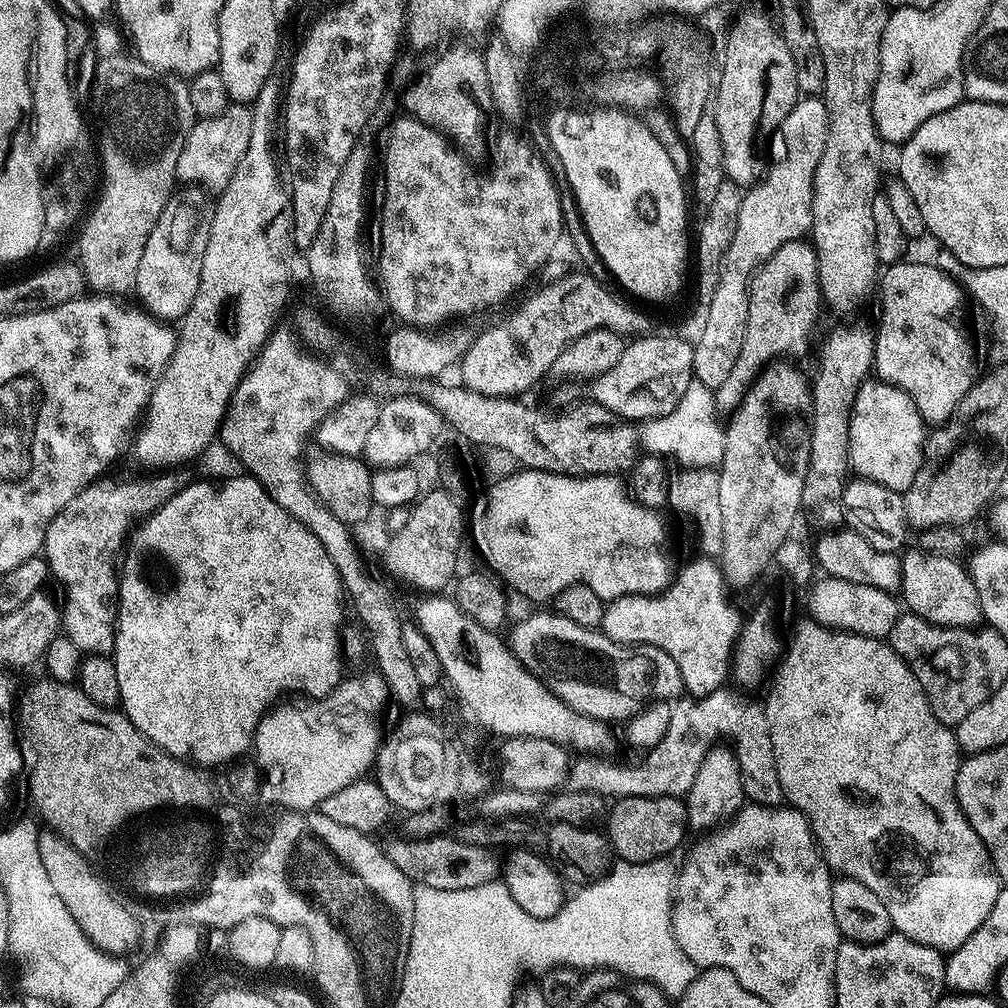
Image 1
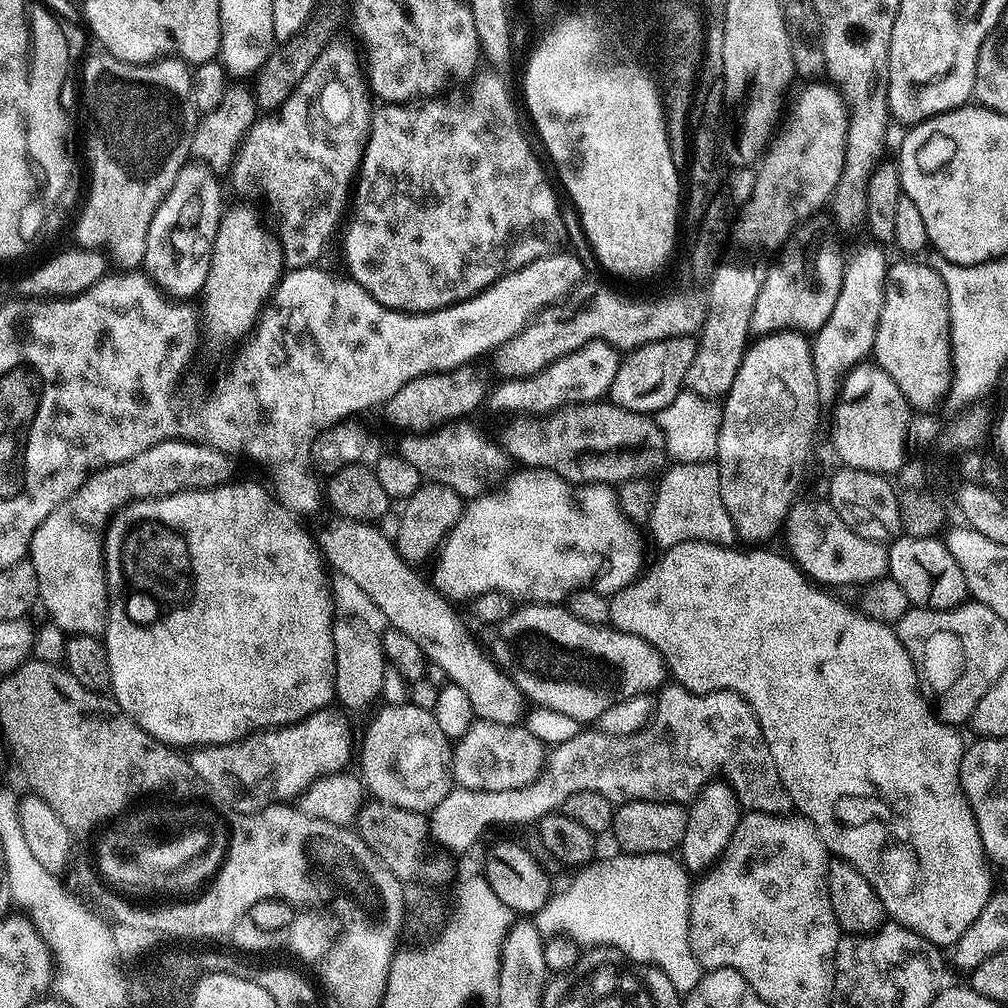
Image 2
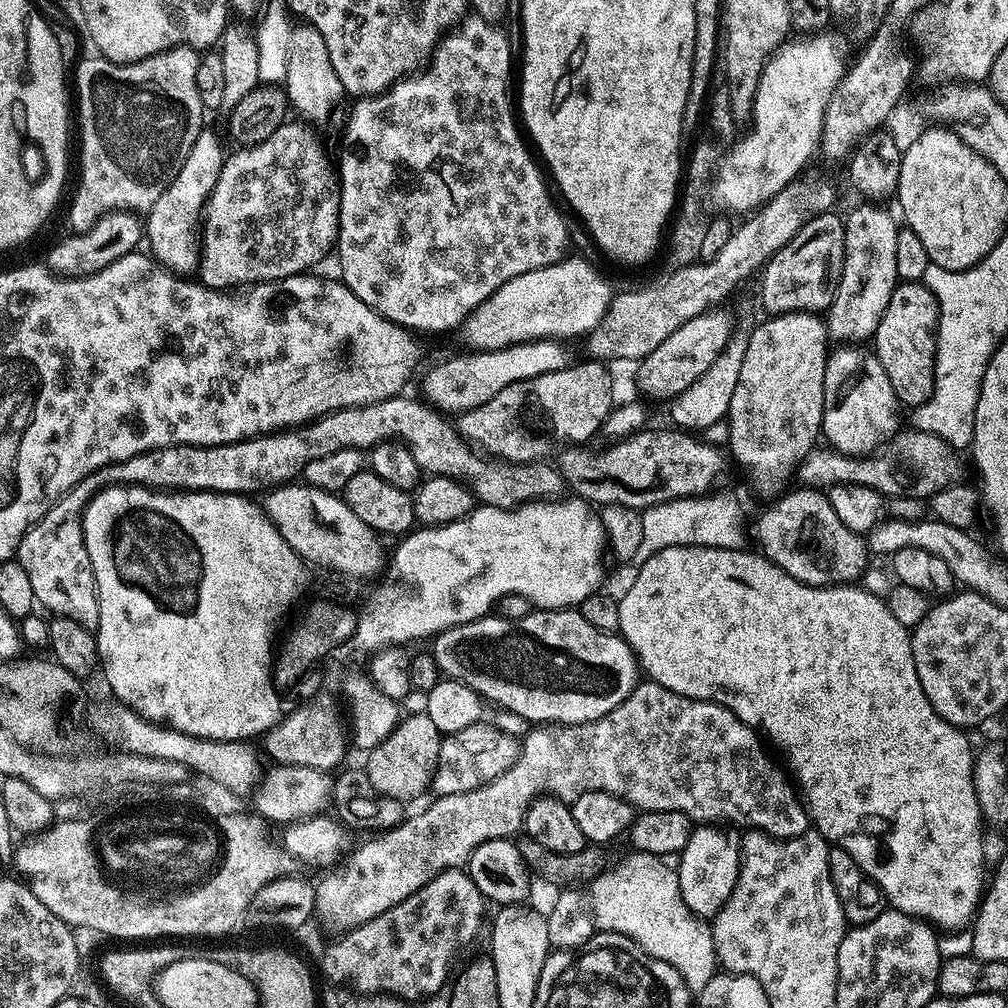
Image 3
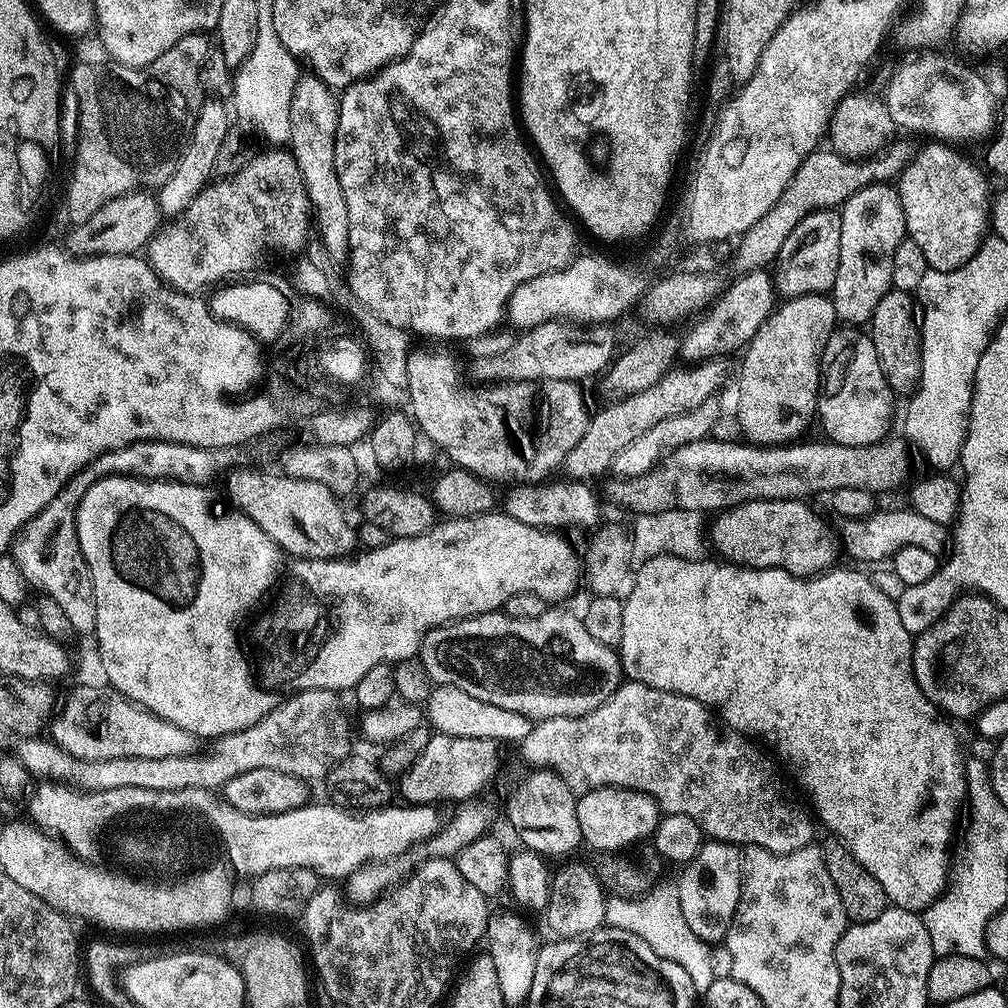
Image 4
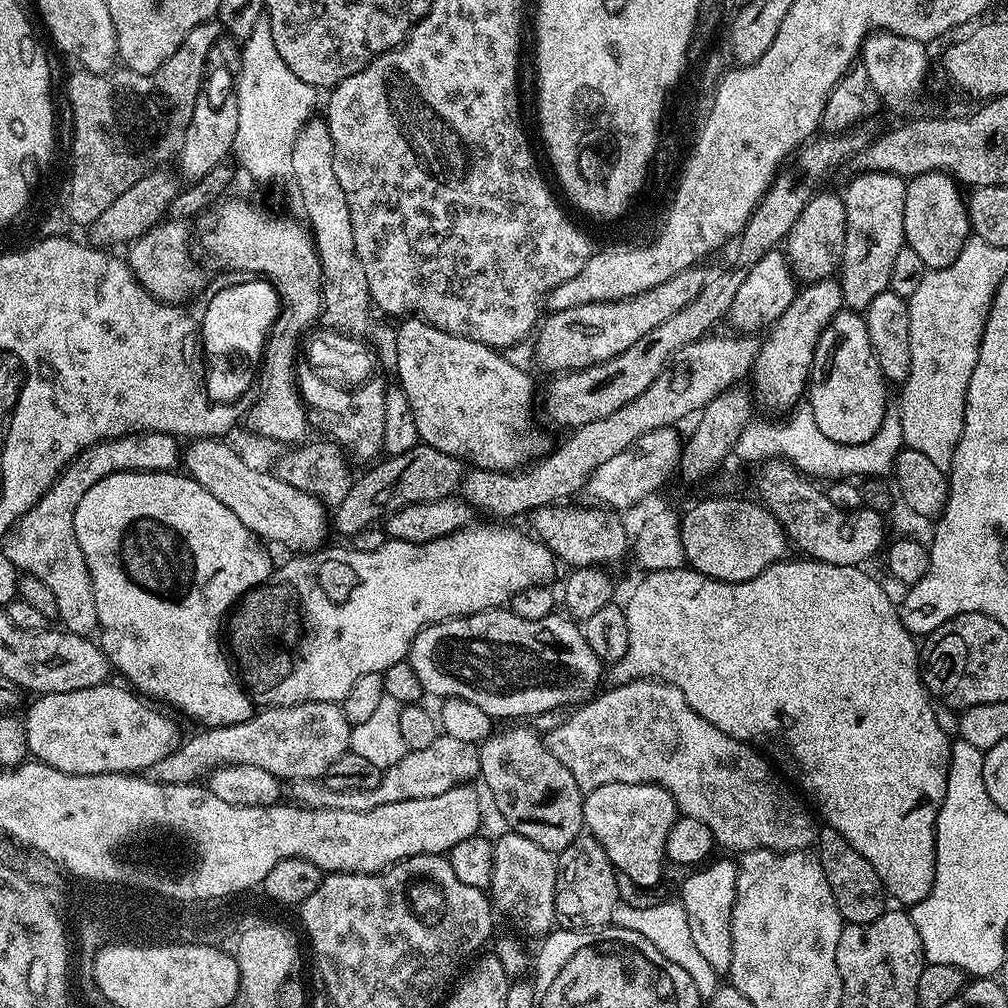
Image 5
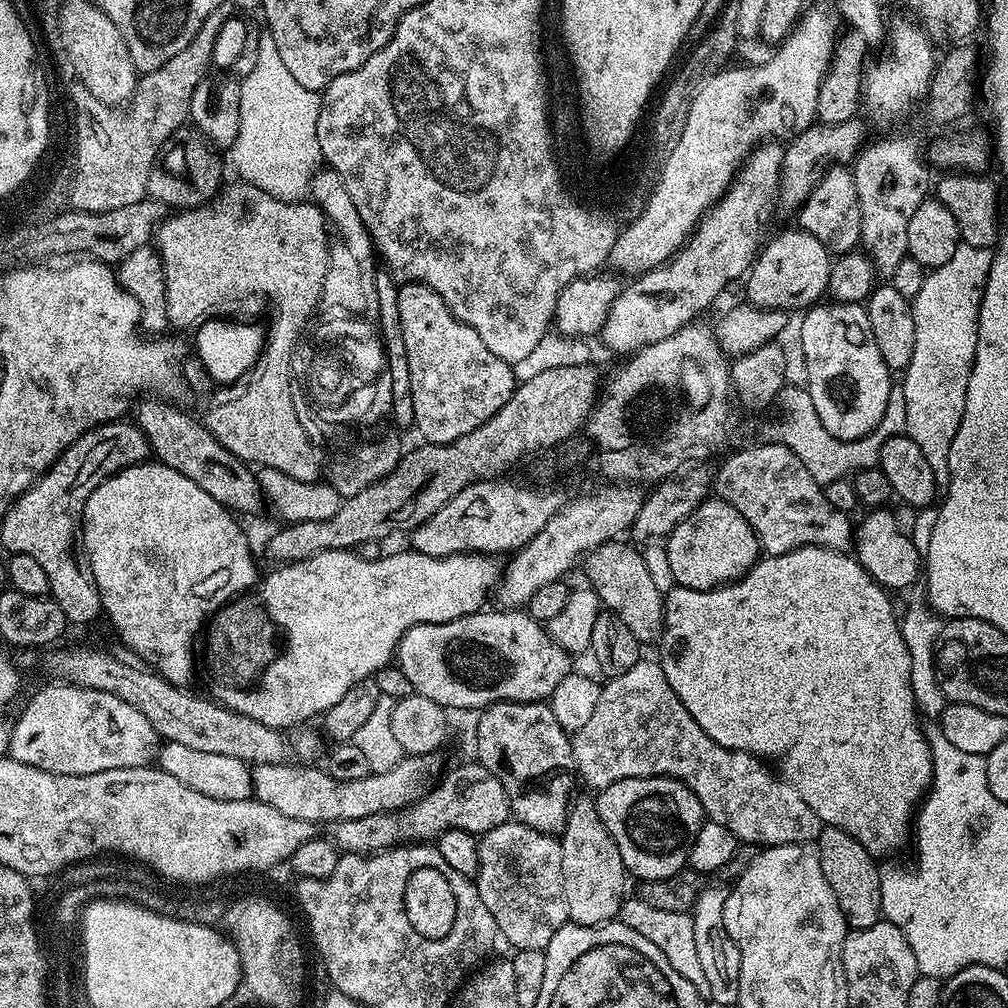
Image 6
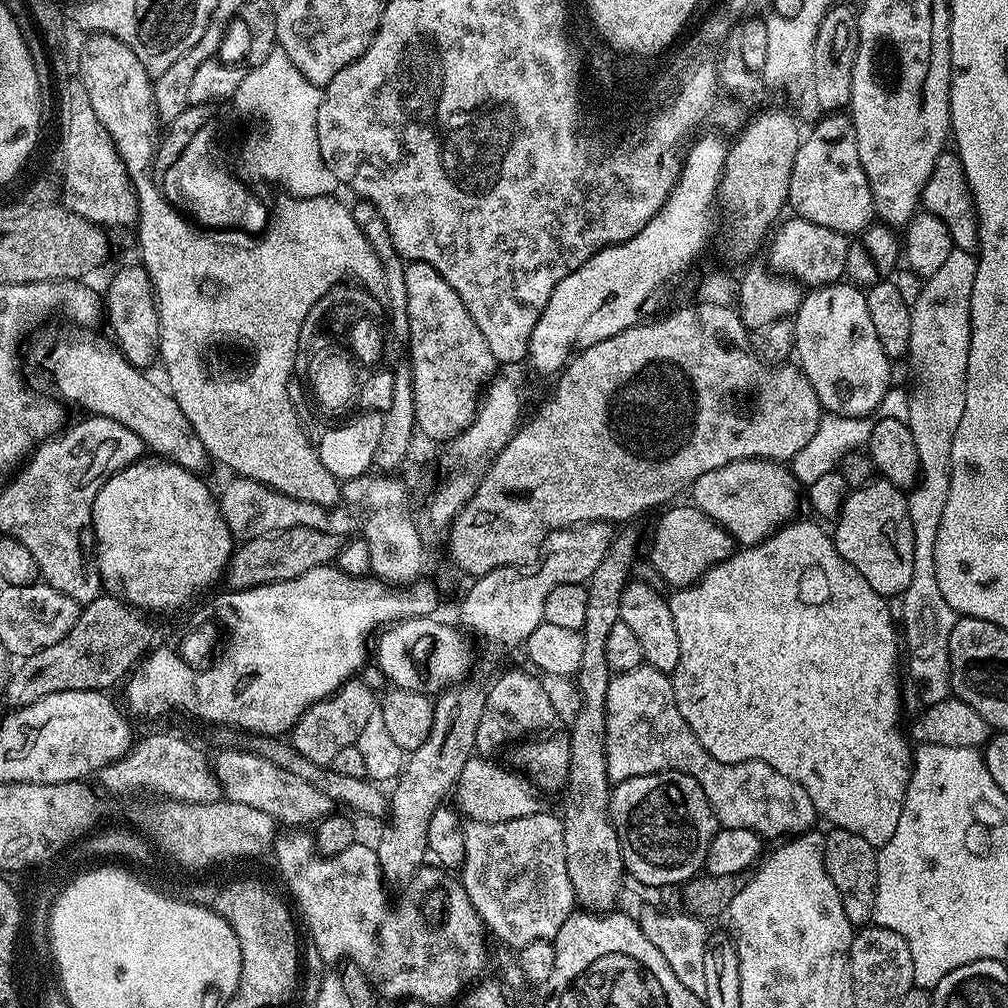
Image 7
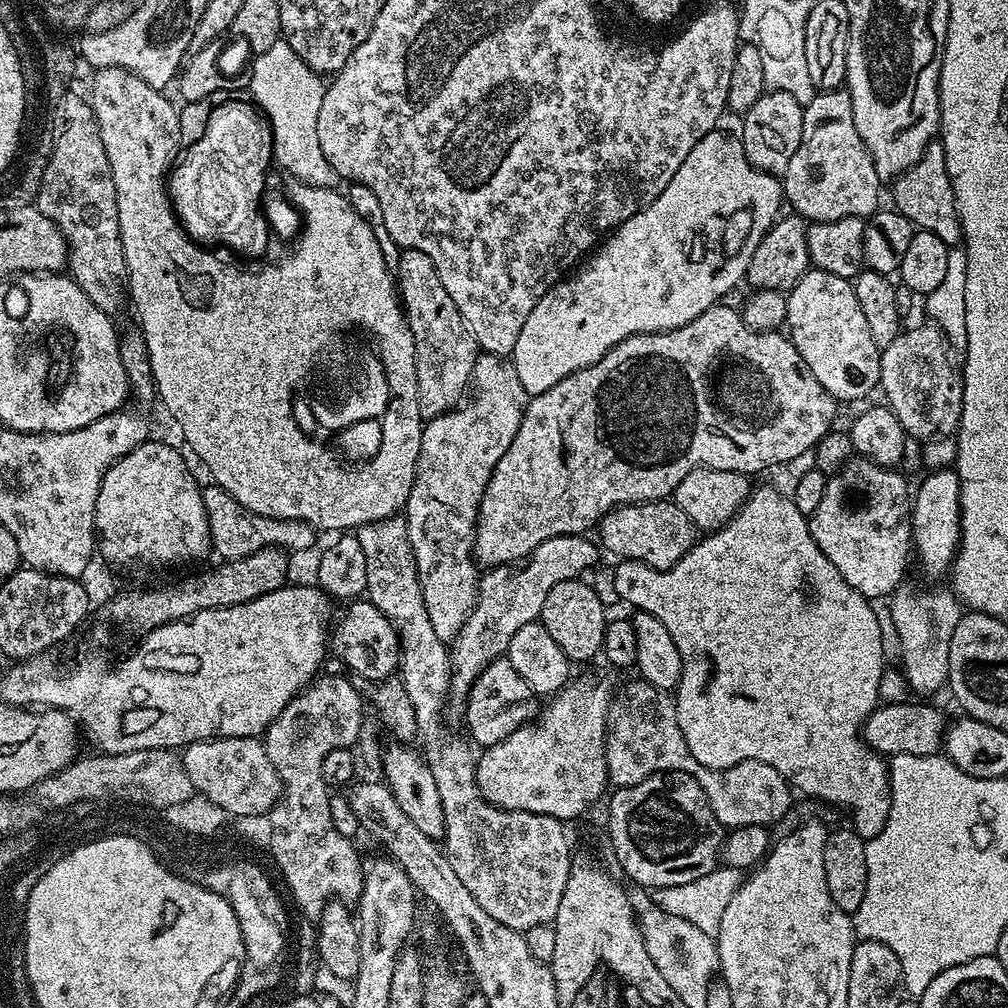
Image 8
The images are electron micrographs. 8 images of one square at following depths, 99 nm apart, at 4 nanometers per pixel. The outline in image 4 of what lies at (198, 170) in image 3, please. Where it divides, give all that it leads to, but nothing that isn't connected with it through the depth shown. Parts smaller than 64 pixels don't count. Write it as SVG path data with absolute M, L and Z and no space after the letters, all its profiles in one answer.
M208 98L200 105L200 113L194 122L192 136L188 139L178 166L174 170L174 174L170 174L168 181L160 185L158 189L158 203L161 213L165 217L180 216L190 206L190 202L194 198L198 198L200 191L207 188L213 179L218 149L221 148L222 138L225 138L230 132L228 112L230 116L229 105L223 99Z

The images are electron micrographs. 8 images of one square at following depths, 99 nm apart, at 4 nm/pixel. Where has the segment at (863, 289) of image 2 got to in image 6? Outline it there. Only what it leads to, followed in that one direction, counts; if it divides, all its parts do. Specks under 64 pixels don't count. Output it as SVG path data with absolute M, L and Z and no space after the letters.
M884 136L881 140L874 140L865 143L860 149L860 155L856 157L850 171L854 178L854 186L858 190L858 210L862 218L860 244L871 258L877 273L881 277L890 278L894 274L894 269L898 267L898 262L902 262L908 255L910 218L914 218L914 210L918 210L920 203L929 195L929 165L922 155L922 144L920 148L919 142L912 136Z

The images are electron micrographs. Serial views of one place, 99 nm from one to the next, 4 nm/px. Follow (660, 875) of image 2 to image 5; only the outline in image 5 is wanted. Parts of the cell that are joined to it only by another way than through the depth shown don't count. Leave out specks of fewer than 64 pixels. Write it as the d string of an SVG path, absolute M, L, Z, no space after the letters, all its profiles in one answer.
M675 899L667 900L649 908L639 908L623 902L617 903L612 915L612 924L618 928L634 930L642 934L642 938L654 942L654 946L658 946L658 950L662 950L662 954L670 958L670 962L674 962L674 966L682 966L682 970L690 974L690 978L696 983L701 1001L706 1002L717 990L718 973L714 970L714 966L710 966L710 962L706 962L706 958L702 958L698 946L694 946L694 938L690 935L690 922L686 922L684 907Z

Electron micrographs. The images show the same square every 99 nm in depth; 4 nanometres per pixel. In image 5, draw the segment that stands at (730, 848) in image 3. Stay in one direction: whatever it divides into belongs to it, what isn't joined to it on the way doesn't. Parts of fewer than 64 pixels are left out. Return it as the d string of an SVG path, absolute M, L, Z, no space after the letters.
M716 860L697 867L684 880L678 902L686 910L694 946L718 974L727 974L732 965L732 911L736 901L737 865L728 860Z

